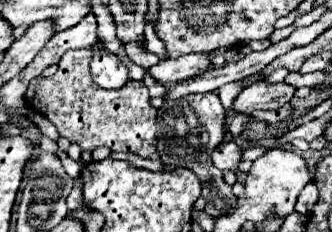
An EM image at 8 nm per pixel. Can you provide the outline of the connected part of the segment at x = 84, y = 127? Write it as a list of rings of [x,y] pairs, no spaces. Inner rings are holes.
[[[76,49],[64,53],[62,61],[58,63],[58,71],[52,77],[36,77],[30,81],[26,91],[26,105],[34,107],[36,113],[48,117],[48,121],[58,129],[60,137],[66,137],[70,143],[80,145],[82,149],[94,149],[100,145],[106,145],[110,151],[130,151],[148,159],[158,159],[156,153],[156,109],[150,105],[148,89],[142,81],[128,81],[120,89],[102,89],[92,81],[90,75],[90,61],[92,51],[88,49]]]

